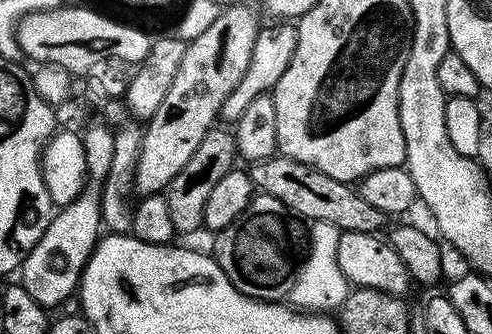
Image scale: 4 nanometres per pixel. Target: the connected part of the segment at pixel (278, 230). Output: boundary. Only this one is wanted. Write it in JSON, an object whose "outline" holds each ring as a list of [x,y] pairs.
{"outline":[[[258,193],[240,219],[221,229],[213,240],[212,256],[236,291],[255,297],[257,301],[281,302],[289,298],[294,275],[306,256],[308,229],[303,218],[294,216],[280,199]]]}

